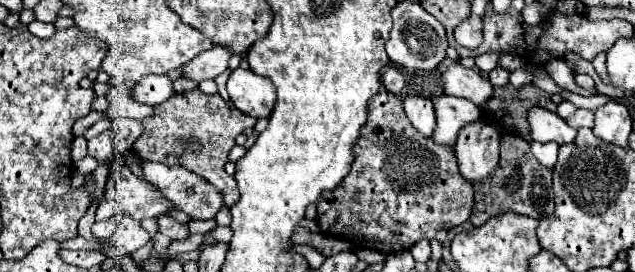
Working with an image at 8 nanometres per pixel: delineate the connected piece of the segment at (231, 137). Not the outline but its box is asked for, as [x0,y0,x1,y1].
[133,89,255,207]

